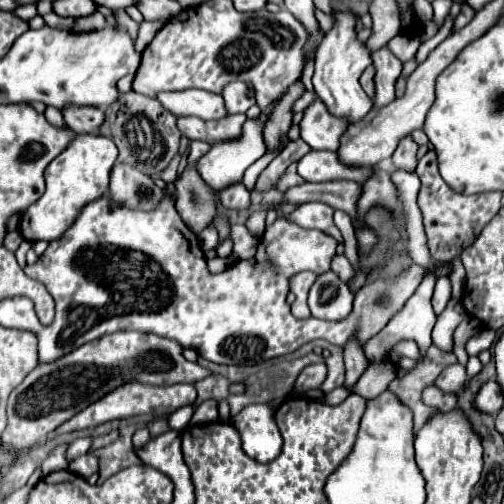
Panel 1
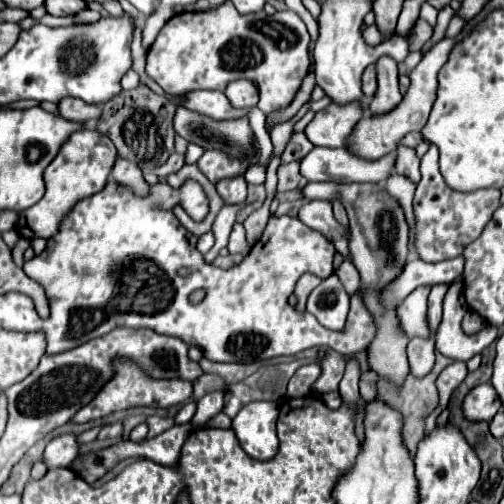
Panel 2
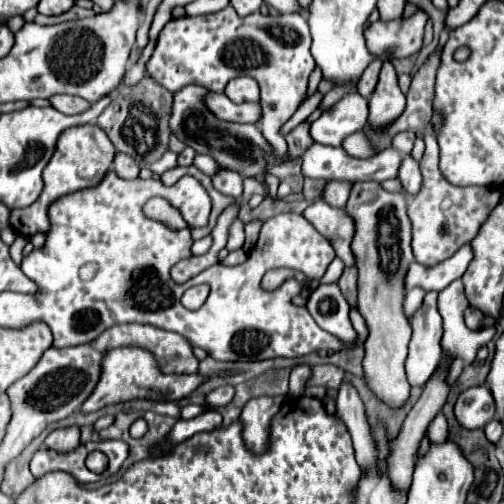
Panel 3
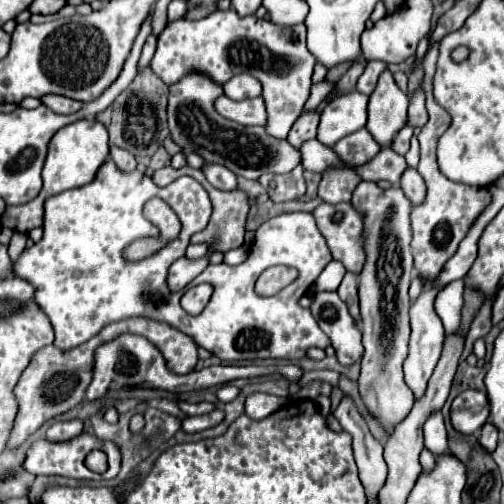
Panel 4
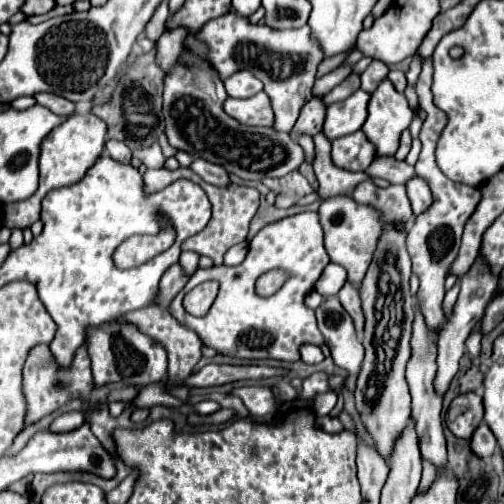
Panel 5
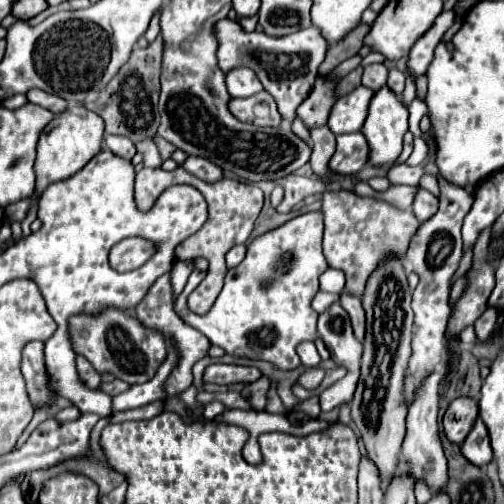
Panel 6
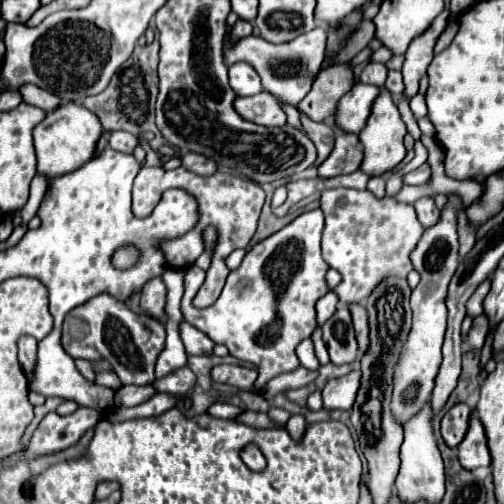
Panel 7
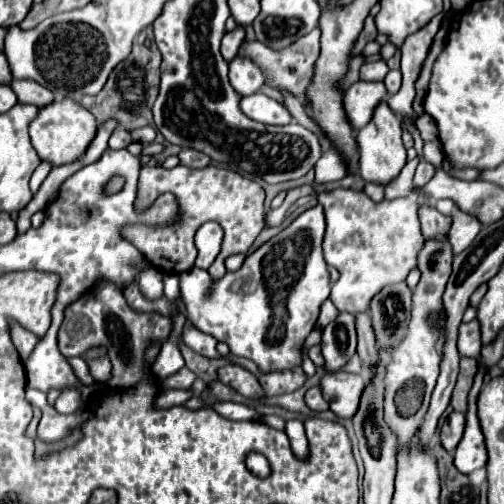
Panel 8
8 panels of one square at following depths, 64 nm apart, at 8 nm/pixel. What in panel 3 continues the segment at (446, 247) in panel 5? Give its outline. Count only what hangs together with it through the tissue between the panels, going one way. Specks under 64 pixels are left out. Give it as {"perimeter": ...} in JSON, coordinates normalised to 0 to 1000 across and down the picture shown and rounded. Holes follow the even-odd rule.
{"perimeter":[[[861,226],[857,242],[841,258],[841,282],[845,302],[833,317],[837,337],[837,373],[817,397],[810,401],[810,429],[817,437],[817,496],[825,508],[825,520],[841,528],[861,528],[893,508],[901,508],[921,484],[940,476],[972,429],[972,421],[992,401],[988,373],[909,373],[881,357],[881,349],[869,337],[869,286],[861,250],[873,246],[873,230]]]}

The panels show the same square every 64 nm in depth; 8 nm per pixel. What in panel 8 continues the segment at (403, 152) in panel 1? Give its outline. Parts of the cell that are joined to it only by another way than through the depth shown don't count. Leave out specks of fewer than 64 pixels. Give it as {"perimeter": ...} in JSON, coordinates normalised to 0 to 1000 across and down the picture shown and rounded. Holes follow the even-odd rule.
{"perimeter":[[[853,405],[833,409],[829,429],[833,429],[833,440],[837,440],[837,464],[841,464],[845,476],[857,472],[857,468],[877,472],[881,460],[889,460],[889,452],[893,452],[893,444],[897,444],[897,433],[893,433],[893,429],[873,425],[873,421],[869,421],[861,409],[853,409]]]}

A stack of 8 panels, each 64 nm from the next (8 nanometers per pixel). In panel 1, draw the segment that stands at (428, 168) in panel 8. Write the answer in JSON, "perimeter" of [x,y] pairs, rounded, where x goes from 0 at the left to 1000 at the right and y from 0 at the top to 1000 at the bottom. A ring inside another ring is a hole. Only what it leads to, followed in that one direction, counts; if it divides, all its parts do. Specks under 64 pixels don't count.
{"perimeter":[[[615,298],[603,313],[591,321],[591,345],[607,361],[647,361],[647,357],[702,357],[722,361],[734,349],[738,333],[694,333],[671,321],[667,302],[631,302]]]}

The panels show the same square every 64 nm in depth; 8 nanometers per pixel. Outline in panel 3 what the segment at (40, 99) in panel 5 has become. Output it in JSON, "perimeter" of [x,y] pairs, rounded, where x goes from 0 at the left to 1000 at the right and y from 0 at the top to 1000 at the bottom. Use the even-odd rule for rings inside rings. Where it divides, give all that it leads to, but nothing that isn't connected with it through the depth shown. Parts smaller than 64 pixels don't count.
{"perimeter":[[[103,190],[99,194],[99,202],[103,202],[103,214],[111,214],[115,222],[123,222],[123,226],[135,226],[135,230],[143,230],[143,226],[163,226],[163,222],[171,222],[183,206],[179,202],[171,202],[167,194],[151,194],[151,190]]]}

